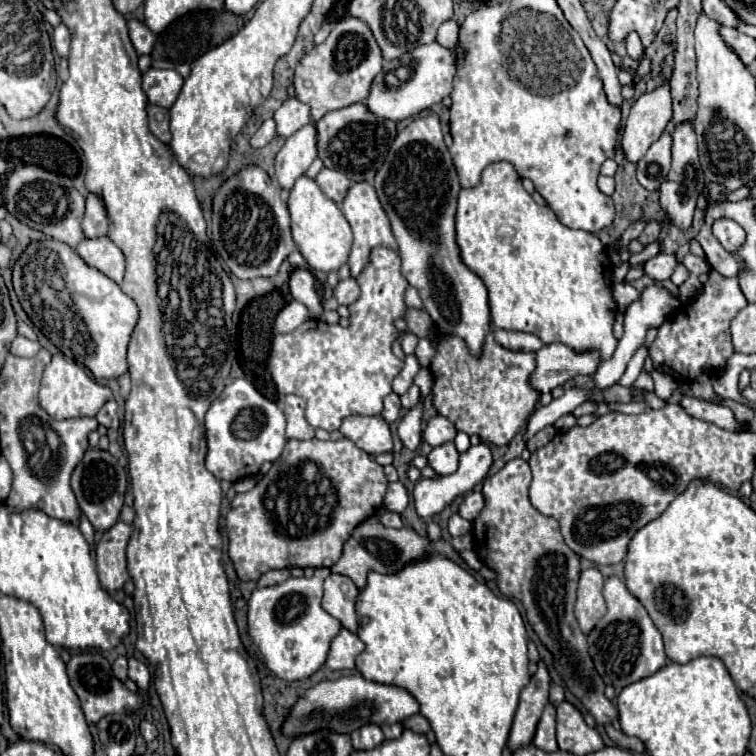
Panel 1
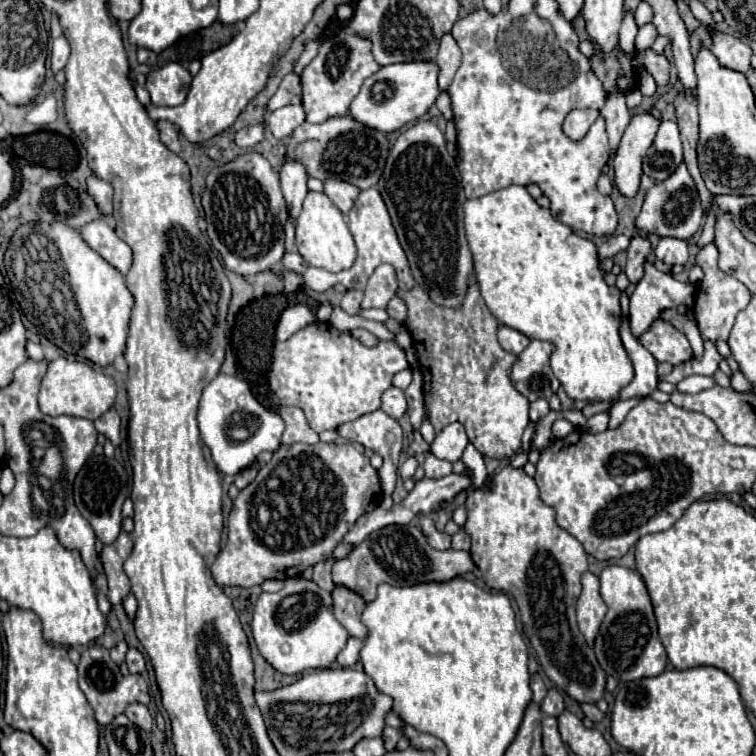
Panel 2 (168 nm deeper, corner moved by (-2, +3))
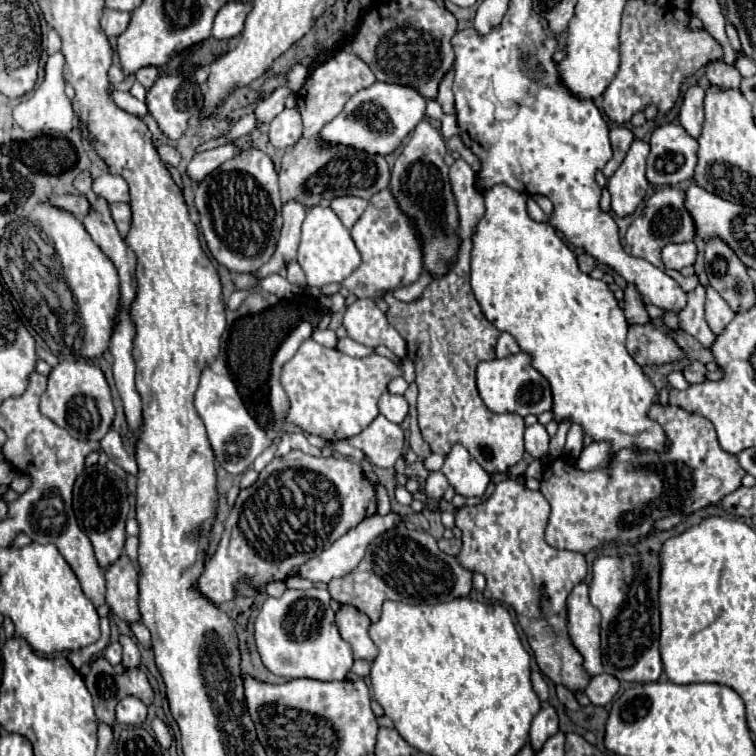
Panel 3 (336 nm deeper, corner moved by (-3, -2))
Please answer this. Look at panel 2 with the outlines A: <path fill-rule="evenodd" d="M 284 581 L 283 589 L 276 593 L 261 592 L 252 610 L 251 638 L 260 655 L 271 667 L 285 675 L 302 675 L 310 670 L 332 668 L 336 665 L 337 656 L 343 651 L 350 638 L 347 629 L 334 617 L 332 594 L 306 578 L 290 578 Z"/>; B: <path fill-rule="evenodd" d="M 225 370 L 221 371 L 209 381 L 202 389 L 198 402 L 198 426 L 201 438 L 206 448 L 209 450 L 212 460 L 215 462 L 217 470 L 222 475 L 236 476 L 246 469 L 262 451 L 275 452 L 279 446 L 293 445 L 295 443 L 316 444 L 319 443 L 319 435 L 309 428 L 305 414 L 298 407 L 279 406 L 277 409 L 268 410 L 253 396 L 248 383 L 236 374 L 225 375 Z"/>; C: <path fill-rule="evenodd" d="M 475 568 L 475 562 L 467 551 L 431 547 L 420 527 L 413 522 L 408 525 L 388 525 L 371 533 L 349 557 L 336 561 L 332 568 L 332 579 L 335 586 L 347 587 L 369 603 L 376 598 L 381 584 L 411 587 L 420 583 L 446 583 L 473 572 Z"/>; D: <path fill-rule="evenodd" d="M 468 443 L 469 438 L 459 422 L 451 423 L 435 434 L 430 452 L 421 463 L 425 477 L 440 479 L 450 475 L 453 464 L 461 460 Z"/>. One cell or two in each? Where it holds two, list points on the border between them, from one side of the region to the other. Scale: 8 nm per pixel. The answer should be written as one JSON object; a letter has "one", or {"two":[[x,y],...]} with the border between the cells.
{"A":"one","B":{"two":[[277,409],[276,411],[284,423],[283,432],[280,436],[281,444]]},"C":"one","D":{"two":[[430,451],[434,456],[448,460],[452,464]]}}

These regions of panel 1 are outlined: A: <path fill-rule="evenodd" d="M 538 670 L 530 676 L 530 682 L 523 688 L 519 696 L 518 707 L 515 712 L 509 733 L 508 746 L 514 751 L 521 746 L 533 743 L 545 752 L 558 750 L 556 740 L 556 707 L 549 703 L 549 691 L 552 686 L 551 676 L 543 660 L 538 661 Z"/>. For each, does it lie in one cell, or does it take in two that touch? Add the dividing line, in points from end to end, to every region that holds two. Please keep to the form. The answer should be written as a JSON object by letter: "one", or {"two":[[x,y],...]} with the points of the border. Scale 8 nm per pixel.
{"A":{"two":[[548,703],[544,706],[535,725],[532,742]]}}

